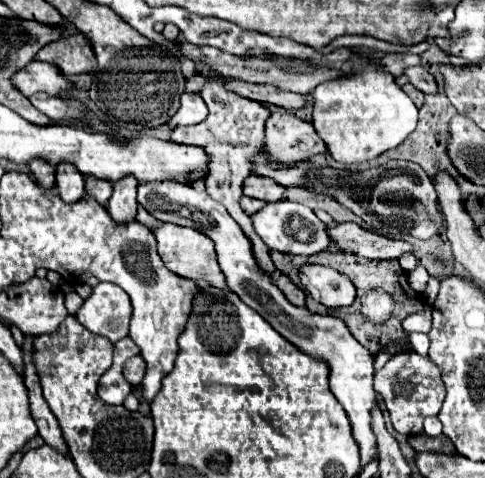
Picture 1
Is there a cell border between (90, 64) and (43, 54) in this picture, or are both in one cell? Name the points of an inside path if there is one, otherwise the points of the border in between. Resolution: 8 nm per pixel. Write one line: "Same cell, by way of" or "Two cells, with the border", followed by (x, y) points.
Same cell, by way of (68, 53)

